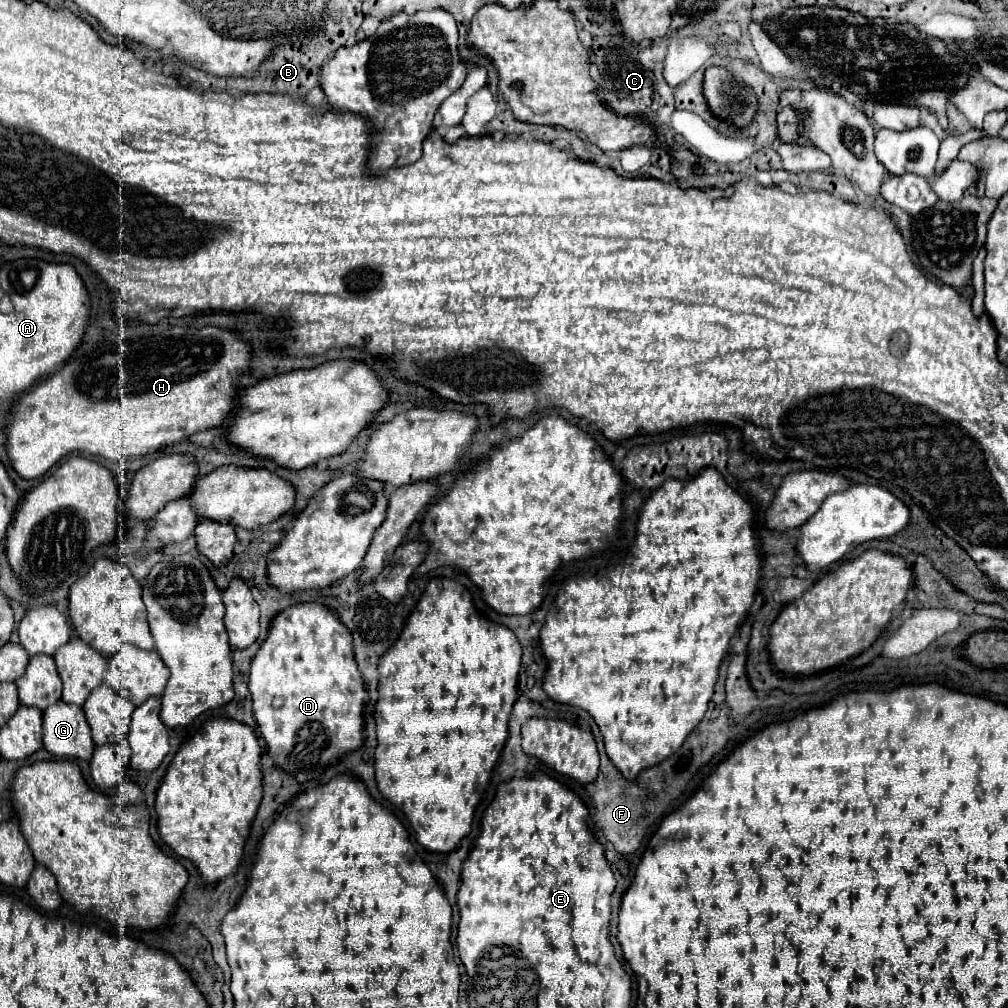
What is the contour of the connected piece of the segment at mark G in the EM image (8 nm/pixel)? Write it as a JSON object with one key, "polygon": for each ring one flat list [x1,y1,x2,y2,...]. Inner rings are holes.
{"polygon":[[63,699,47,707,43,711,43,745,57,757,89,759,95,743,83,709]]}

